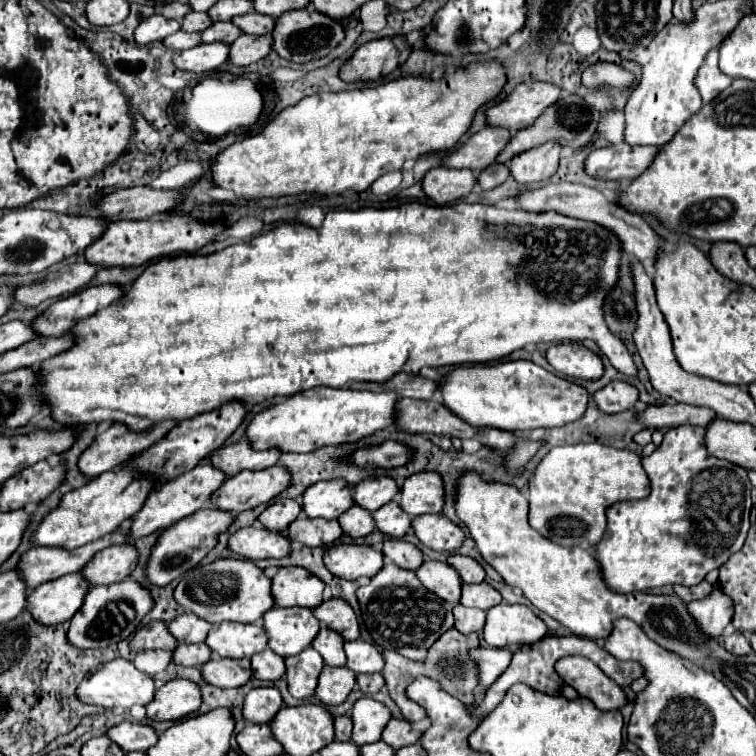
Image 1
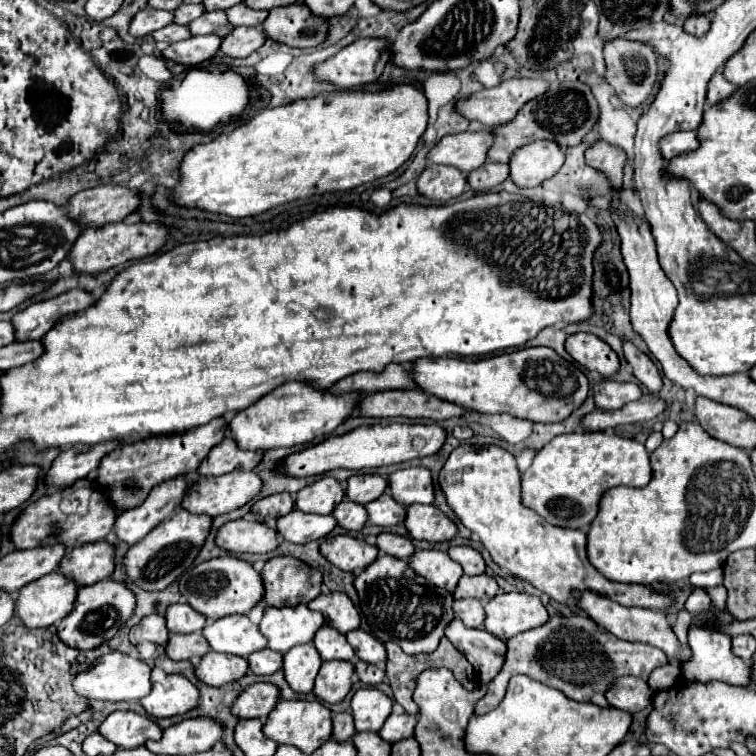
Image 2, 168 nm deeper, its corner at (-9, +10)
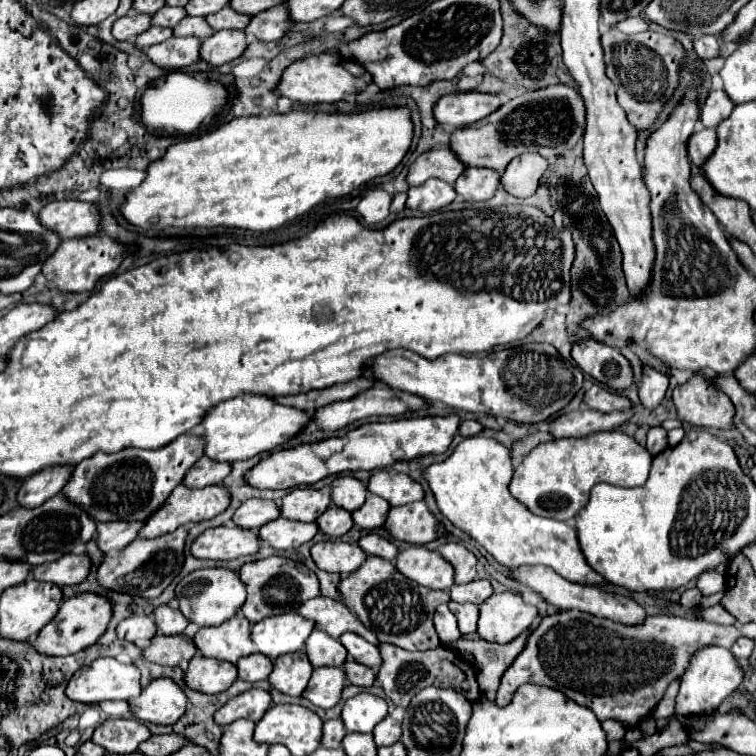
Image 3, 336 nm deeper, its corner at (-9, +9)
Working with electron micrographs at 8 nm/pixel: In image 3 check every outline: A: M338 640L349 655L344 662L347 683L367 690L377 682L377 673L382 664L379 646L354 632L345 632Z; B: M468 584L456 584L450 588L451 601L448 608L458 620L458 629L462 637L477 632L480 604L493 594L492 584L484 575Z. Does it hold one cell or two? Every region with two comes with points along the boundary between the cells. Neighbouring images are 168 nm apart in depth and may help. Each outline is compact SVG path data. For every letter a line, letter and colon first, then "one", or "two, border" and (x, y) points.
A: two, border (349, 656), (371, 668), (376, 673)
B: two, border (451, 601), (468, 601), (479, 605)

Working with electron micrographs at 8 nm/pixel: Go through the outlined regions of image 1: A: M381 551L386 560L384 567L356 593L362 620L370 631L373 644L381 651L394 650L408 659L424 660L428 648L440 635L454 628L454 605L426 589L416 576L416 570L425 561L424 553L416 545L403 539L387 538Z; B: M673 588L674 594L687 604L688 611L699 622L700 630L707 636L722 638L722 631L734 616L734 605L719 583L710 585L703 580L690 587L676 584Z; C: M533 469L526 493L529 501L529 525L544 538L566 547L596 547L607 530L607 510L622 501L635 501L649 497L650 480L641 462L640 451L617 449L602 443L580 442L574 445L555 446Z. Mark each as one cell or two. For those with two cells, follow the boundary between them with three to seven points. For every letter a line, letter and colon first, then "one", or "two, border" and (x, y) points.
A: two, border (386, 561), (388, 559), (391, 560), (397, 566), (415, 572)
B: two, border (713, 585), (707, 594), (686, 603)
C: one

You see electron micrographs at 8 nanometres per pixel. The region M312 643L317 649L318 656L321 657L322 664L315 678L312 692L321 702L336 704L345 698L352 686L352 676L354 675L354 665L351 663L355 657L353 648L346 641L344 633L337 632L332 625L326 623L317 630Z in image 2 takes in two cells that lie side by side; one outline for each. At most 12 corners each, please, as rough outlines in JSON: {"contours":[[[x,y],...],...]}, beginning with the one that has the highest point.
{"contours":[[[326,623],[312,643],[322,661],[351,662],[344,633]],[[322,661],[312,692],[339,703],[350,692],[354,665]]]}

